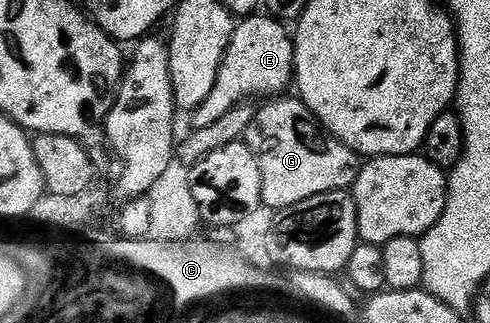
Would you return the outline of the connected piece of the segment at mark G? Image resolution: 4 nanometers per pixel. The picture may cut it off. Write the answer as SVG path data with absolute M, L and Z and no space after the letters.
M279 95L263 105L266 106L255 112L244 142L260 167L262 204L266 209L287 209L312 199L312 195L333 189L349 190L353 186L360 168L359 154L331 137L301 97Z

